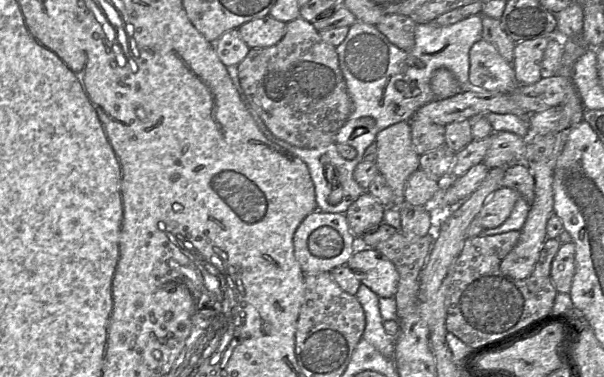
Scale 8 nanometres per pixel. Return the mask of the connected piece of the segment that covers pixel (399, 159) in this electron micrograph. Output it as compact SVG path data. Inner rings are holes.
M402 121L399 122L397 124L391 125L389 127L387 127L386 129L382 130L381 132L378 133L377 137L376 137L376 146L377 146L377 160L376 160L376 166L378 168L379 174L381 174L382 176L384 176L384 178L386 179L388 185L390 186L390 188L392 189L393 195L394 195L394 206L388 206L388 207L396 207L398 208L399 206L401 206L404 202L405 202L405 185L407 180L409 179L409 177L418 169L420 169L420 155L416 152L414 146L413 146L413 142L412 142L412 130L411 130L411 123L410 121Z

